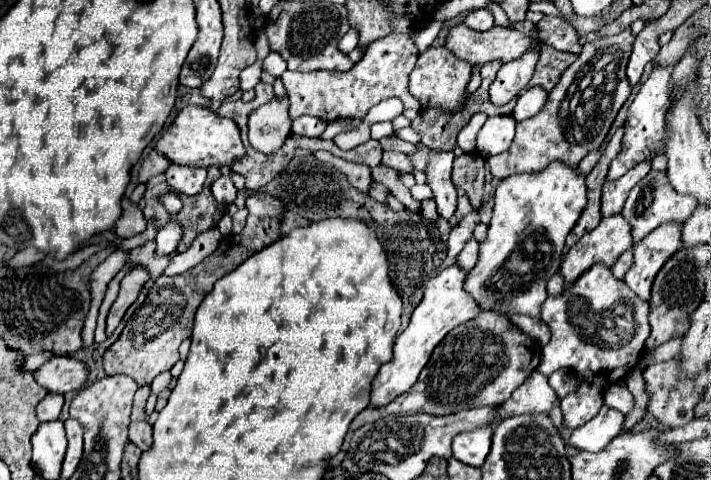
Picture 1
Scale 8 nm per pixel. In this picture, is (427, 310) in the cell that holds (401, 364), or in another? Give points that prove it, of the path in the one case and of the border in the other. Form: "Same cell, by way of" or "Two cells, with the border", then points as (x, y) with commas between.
Same cell, by way of (419, 321)

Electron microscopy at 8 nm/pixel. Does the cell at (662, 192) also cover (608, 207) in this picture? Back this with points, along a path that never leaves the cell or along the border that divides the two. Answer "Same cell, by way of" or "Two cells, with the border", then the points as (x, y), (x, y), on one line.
Two cells, with the border (621, 213), (621, 210), (623, 209), (625, 202), (627, 201), (629, 192), (631, 192), (631, 190), (650, 171), (652, 171)

